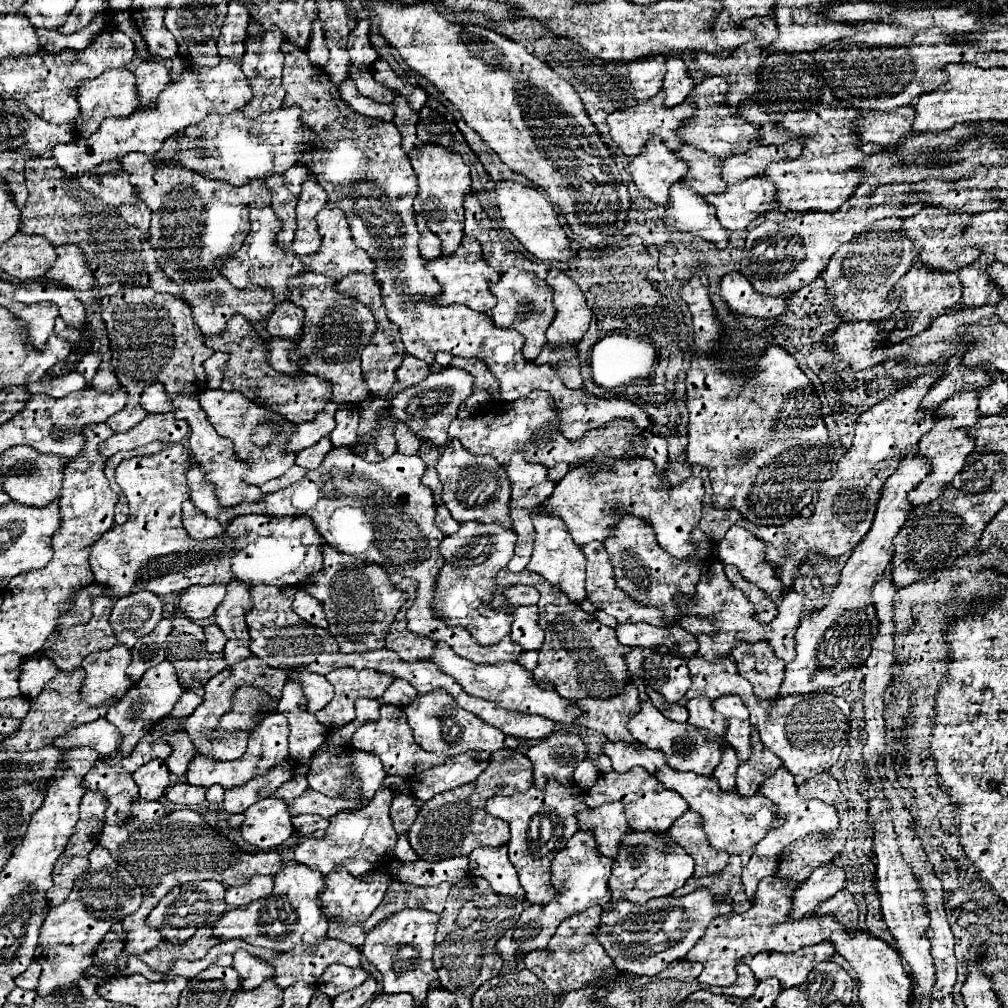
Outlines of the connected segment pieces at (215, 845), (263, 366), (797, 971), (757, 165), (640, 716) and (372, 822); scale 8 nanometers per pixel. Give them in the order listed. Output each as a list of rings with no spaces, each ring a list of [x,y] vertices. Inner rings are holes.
[[[179,809],[165,815],[161,821],[155,821],[153,825],[143,825],[143,821],[129,819],[125,825],[105,825],[99,843],[119,861],[125,865],[125,869],[133,875],[137,885],[141,885],[141,891],[145,893],[141,907],[127,915],[123,919],[123,927],[127,931],[125,941],[125,953],[121,959],[117,959],[113,965],[105,967],[105,977],[119,977],[125,969],[125,961],[131,955],[145,955],[153,947],[161,943],[161,933],[145,923],[151,909],[171,891],[173,887],[187,883],[187,881],[219,881],[225,887],[231,885],[245,885],[253,875],[275,875],[277,869],[281,869],[283,859],[281,851],[263,851],[263,853],[243,853],[239,847],[219,835],[215,829],[211,829],[197,811],[191,809]]]
[[[241,315],[231,317],[231,325],[225,325],[225,329],[217,337],[205,337],[205,345],[209,345],[213,351],[229,353],[229,361],[223,369],[223,383],[219,389],[241,391],[257,405],[273,409],[277,415],[283,415],[291,423],[311,421],[315,413],[321,411],[327,401],[331,401],[331,385],[327,381],[315,375],[285,377],[283,373],[273,371],[273,367],[267,363],[267,351],[263,349],[265,343],[249,325],[249,321]]]
[[[823,941],[815,947],[801,947],[799,951],[793,953],[765,951],[765,953],[749,955],[743,961],[751,967],[757,981],[775,977],[783,987],[793,987],[793,985],[801,985],[807,979],[807,975],[813,971],[813,967],[821,961],[829,961],[833,953],[835,953],[833,943]]]
[[[797,139],[781,143],[781,145],[767,145],[767,147],[759,145],[747,153],[739,153],[739,155],[731,155],[723,159],[721,179],[727,185],[733,185],[749,177],[761,177],[761,173],[765,173],[765,167],[769,163],[793,159],[799,155],[801,155],[801,143]]]
[[[633,649],[627,657],[629,671],[631,671],[633,681],[643,699],[641,711],[629,719],[631,735],[641,745],[661,751],[665,755],[665,761],[669,767],[673,767],[677,771],[693,771],[697,775],[711,777],[715,771],[715,765],[721,761],[721,749],[723,749],[721,735],[711,735],[711,733],[705,733],[705,729],[693,729],[693,725],[689,725],[689,723],[677,723],[677,721],[669,721],[667,717],[663,717],[657,711],[657,707],[653,707],[649,699],[645,699],[645,689],[643,689],[643,679],[641,679],[641,661],[643,661],[643,649]]]
[[[389,787],[377,789],[373,801],[365,805],[359,811],[345,811],[333,815],[329,821],[327,837],[325,839],[315,839],[315,837],[305,837],[297,847],[295,847],[295,861],[301,865],[307,865],[319,873],[329,873],[335,867],[347,869],[351,875],[363,875],[365,871],[375,869],[383,861],[391,859],[395,843],[397,843],[397,833],[393,829],[393,821],[389,817],[389,807],[393,801],[395,793]]]

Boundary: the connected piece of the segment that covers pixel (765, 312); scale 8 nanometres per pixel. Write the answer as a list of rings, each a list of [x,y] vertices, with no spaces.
[[[727,273],[721,279],[721,297],[731,311],[749,317],[779,317],[787,313],[787,305],[793,293],[783,293],[777,297],[765,297],[753,289],[741,273]]]

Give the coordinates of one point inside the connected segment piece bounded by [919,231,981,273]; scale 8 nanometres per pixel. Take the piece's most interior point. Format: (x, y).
(946, 253)

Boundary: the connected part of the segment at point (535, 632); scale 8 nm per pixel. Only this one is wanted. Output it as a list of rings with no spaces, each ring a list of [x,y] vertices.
[[[535,605],[519,607],[513,611],[513,615],[515,615],[515,621],[511,625],[513,641],[519,643],[525,651],[529,651],[529,649],[537,651],[543,643],[543,629],[537,623],[537,619],[539,619],[537,607]]]

